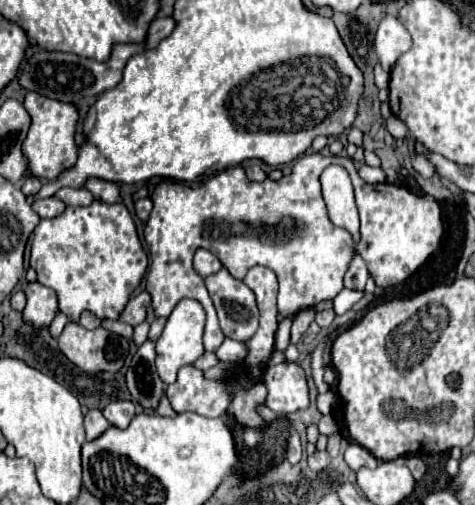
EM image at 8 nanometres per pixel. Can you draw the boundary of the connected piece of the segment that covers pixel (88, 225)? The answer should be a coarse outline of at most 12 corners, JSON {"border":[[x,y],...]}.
{"border":[[122,203],[66,207],[30,265],[60,311],[116,319],[148,257]]}

